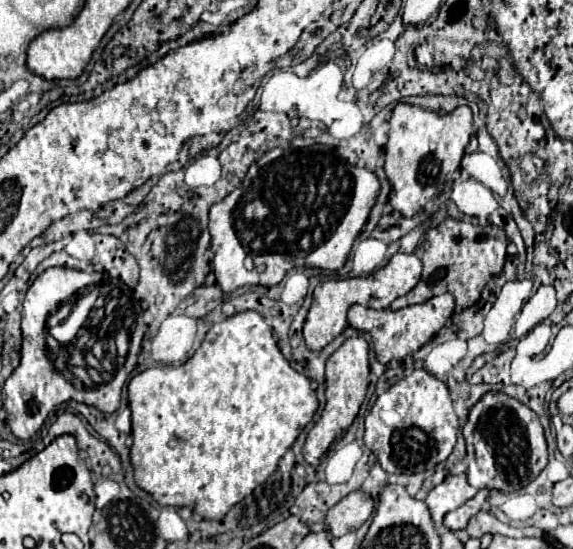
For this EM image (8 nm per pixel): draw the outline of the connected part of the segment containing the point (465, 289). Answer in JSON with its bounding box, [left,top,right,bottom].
[391,217,507,311]

